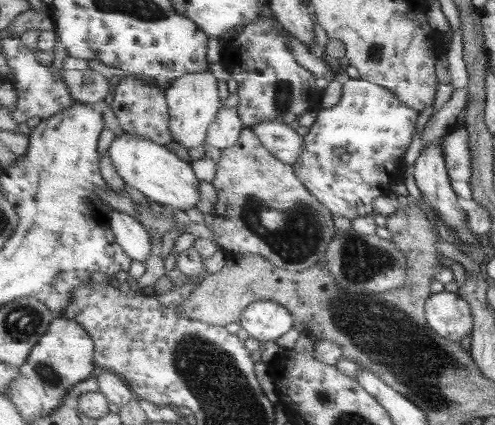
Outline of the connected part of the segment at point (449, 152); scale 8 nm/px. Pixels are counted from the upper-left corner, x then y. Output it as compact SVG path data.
M457 126L447 132L441 142L453 189L459 197L465 199L473 198L473 156L469 137L471 136L465 126Z

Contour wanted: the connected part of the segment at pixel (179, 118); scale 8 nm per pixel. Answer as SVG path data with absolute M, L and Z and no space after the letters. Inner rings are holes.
M209 71L181 76L180 79L173 82L171 88L165 91L165 96L167 97L168 108L172 117L170 128L173 140L187 149L204 144L208 136L209 126L216 120L217 114L224 106L224 102L221 102L221 96L219 96L219 82L217 82L217 78Z

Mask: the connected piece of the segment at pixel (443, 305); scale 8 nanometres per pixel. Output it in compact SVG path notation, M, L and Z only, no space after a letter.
M437 292L429 296L425 306L432 330L453 342L460 342L474 331L474 316L467 300L458 292Z

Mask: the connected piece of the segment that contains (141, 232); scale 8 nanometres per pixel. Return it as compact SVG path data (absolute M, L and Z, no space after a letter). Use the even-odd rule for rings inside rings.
M116 209L111 211L109 218L111 229L124 251L132 260L145 264L149 255L153 253L153 238L146 226L141 224L139 219L135 220L133 216Z

